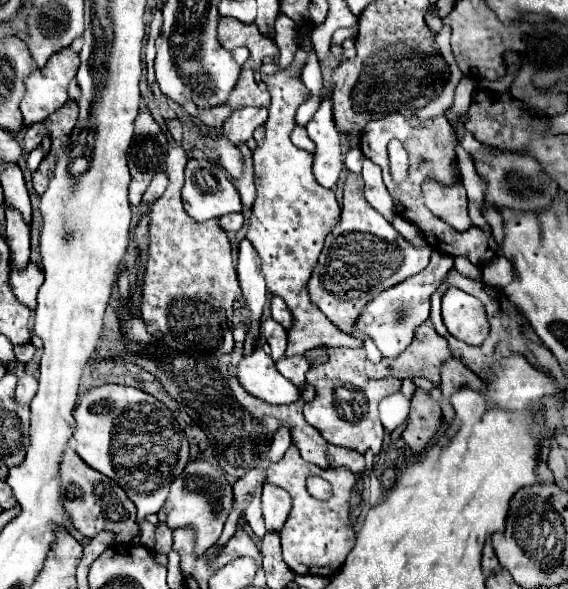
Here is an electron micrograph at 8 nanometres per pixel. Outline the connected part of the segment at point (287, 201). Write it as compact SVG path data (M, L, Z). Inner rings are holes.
M296 50L292 64L276 74L262 74L262 80L268 86L272 96L270 124L266 124L264 144L254 150L254 182L256 182L256 200L252 204L250 228L246 238L256 248L262 258L262 274L270 294L280 296L288 310L292 312L292 328L288 330L288 348L284 356L304 354L318 346L348 346L360 348L362 342L350 334L338 330L324 314L320 314L308 300L304 286L318 264L324 238L340 222L340 206L332 190L322 188L312 176L312 154L296 148L290 142L290 134L296 126L294 114L302 102L308 98L308 90L296 72L306 64L306 52Z

